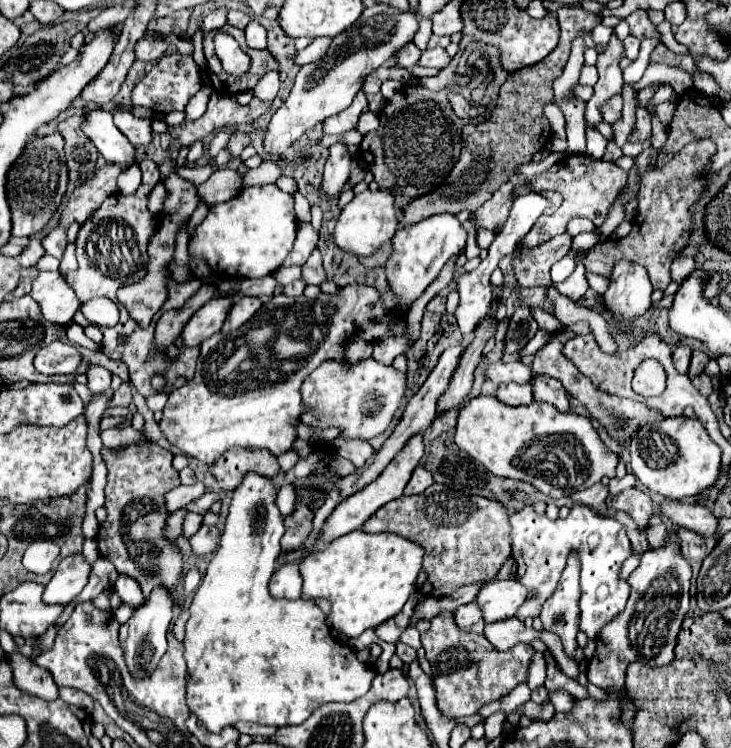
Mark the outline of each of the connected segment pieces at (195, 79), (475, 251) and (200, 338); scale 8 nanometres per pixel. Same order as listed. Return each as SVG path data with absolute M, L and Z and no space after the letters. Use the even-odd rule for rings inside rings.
M180 52L162 56L156 66L150 68L146 78L136 84L132 92L132 106L144 106L150 108L154 114L168 114L172 110L184 110L190 98L200 90L200 74L198 74L198 64L194 62L192 56L184 56Z
M466 222L466 228L468 228L468 244L464 248L464 254L466 254L466 258L474 258L480 254L480 248L476 244L476 232L474 232L474 226L470 222Z
M232 294L230 296L218 296L212 302L206 302L194 316L186 322L180 338L184 346L200 346L206 338L220 332L222 322L226 320L226 312L230 310Z

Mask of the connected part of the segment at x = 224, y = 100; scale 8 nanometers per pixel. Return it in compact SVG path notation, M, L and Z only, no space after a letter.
M214 92L210 96L208 110L202 118L192 120L192 122L184 122L180 126L168 126L168 134L174 140L178 140L182 146L190 146L198 140L204 140L204 138L216 134L218 130L222 130L226 126L238 126L238 124L254 122L270 106L272 106L272 102L262 102L258 98L252 98L250 104L242 106L236 102L234 96Z

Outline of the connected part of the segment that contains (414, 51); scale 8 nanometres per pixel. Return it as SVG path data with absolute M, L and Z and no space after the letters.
M410 42L402 52L400 52L400 56L398 56L398 60L396 60L396 66L402 66L402 68L410 68L412 64L416 64L418 62L418 58L420 58L422 52L418 47Z

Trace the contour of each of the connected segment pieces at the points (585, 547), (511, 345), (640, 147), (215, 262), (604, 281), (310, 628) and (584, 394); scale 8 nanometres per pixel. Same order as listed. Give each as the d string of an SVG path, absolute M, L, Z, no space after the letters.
M524 506L520 512L510 516L510 538L512 538L512 560L516 562L514 578L528 588L528 600L518 608L514 618L526 620L540 614L542 604L554 594L557 581L566 566L568 554L578 552L580 558L580 630L592 640L626 606L630 586L618 580L622 562L632 554L626 528L612 520L596 514L590 506L574 506L566 520L548 520L546 514L536 514L532 506Z
M520 306L512 320L510 320L510 328L506 334L506 354L518 354L528 342L530 338L534 338L534 334L538 332L538 324L530 312L528 306Z
M651 137L642 144L630 144L630 142L626 142L626 144L622 146L622 152L624 152L626 156L632 156L632 158L636 158L636 156L648 148L648 146L651 147Z
M276 184L250 186L250 188L244 188L232 200L210 208L208 216L198 224L196 232L190 238L188 254L194 258L202 258L208 264L208 268L212 270L212 274L216 274L216 276L262 278L262 276L272 274L278 266L282 266L284 258L290 254L294 238L296 238L296 216L294 216L292 196L278 190Z
M590 272L586 274L586 278L587 278L589 287L594 289L594 291L599 292L600 296L603 297L604 293L609 287L610 280L603 276L590 273Z
M248 472L242 480L242 484L234 490L232 502L230 502L230 514L226 518L226 528L222 534L222 540L218 544L218 550L214 554L214 558L208 564L206 576L190 604L190 620L186 622L186 638L184 638L184 648L186 648L186 664L188 664L188 708L190 712L194 712L198 716L198 720L210 730L210 732L220 732L224 726L234 726L236 722L256 722L256 724L266 724L266 726L290 726L290 724L302 724L318 706L326 704L326 702L350 702L356 700L358 696L364 696L376 676L374 670L370 670L366 664L362 664L356 654L344 646L340 646L334 638L330 638L330 628L326 628L326 614L322 616L322 610L310 602L310 600L296 600L296 606L292 606L290 600L274 600L272 596L268 596L268 582L270 576L276 570L276 560L280 556L280 538L284 536L284 516L280 514L278 506L276 506L276 496L278 490L272 484L270 478L260 476L256 472Z
M564 332L564 334L556 334L542 350L538 350L534 354L534 362L532 362L532 370L534 372L542 372L542 374L550 374L552 378L556 378L558 382L562 382L562 386L566 388L566 392L570 396L574 396L576 400L580 400L588 412L590 418L598 420L598 424L608 432L608 436L612 436L620 446L628 440L628 438L634 438L634 434L644 428L644 426L650 426L650 424L656 424L656 422L662 422L666 416L654 408L650 408L648 404L644 402L636 402L636 400L626 400L626 398L618 398L614 394L606 394L602 390L598 390L590 378L582 376L578 372L578 368L574 368L574 364L570 364L570 360L566 360L562 356L562 344L566 344L566 340L570 336L576 336L574 332Z

